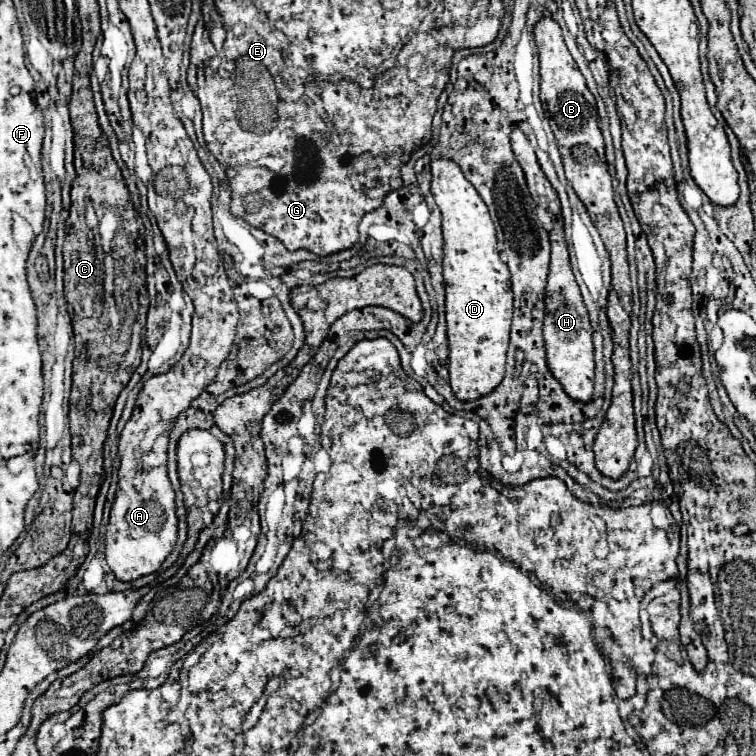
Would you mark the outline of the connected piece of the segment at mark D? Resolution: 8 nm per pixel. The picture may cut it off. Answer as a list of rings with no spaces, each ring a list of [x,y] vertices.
[[[450,159],[432,161],[432,195],[442,211],[444,233],[444,285],[446,285],[446,333],[450,341],[450,387],[460,401],[472,401],[492,393],[502,377],[508,349],[508,333],[512,321],[512,289],[508,265],[500,259],[496,249],[496,231],[490,221],[488,207],[480,199],[472,183],[462,175],[460,167]]]

